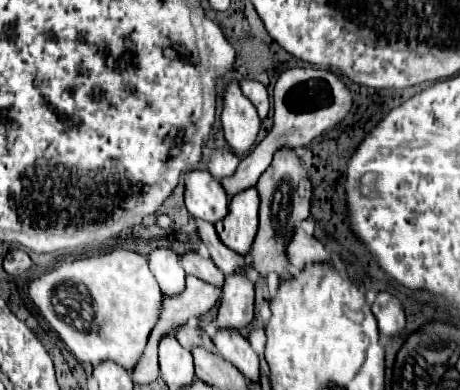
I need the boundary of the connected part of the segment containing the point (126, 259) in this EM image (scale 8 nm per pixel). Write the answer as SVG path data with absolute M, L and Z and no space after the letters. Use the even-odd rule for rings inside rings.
M113 249L109 253L63 261L55 269L31 279L29 297L79 363L95 365L111 359L133 371L145 349L145 339L157 321L163 293L149 271L145 255L129 249Z

